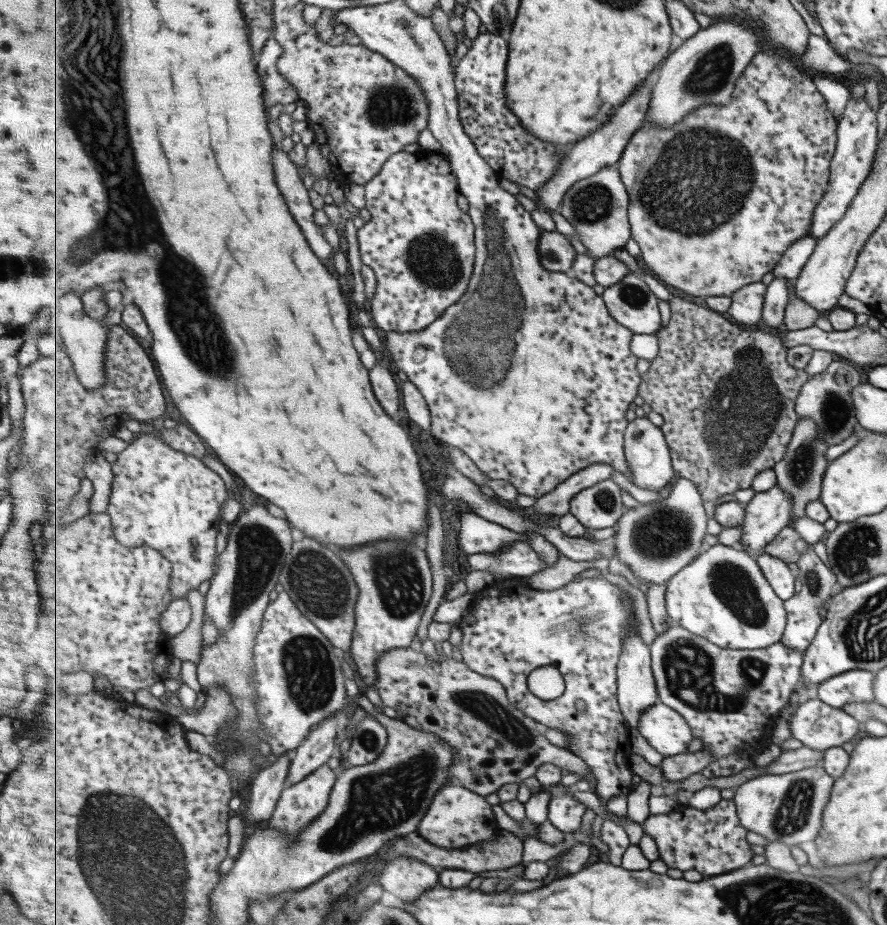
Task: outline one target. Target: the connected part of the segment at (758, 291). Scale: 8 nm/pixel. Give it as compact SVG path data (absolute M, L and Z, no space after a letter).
M763 282L748 284L735 292L728 314L739 324L755 327L764 316L765 297L768 286Z

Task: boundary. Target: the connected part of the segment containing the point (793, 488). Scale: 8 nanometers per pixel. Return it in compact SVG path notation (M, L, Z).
M801 417L797 421L792 442L789 443L788 454L773 468L777 473L779 486L793 496L791 497L793 506L790 528L795 527L799 518L807 517L807 504L811 504L811 502L819 498L821 478L828 465L825 459L825 450L827 450L827 447L827 443L817 437L817 425L813 423L813 417Z

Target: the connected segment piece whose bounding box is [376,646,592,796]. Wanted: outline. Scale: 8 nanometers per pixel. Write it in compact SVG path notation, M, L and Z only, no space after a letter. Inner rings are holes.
M416 646L387 652L377 662L377 673L379 678L376 688L382 703L392 707L399 720L413 728L433 732L451 744L455 749L453 766L449 766L452 776L457 783L480 796L497 794L507 784L522 783L531 776L535 777L543 764L557 764L564 772L577 772L581 776L592 777L591 767L585 759L569 749L551 744L541 724L509 700L508 692L501 681L475 672L464 661L453 660L444 647L438 649L437 660L425 652L422 654Z

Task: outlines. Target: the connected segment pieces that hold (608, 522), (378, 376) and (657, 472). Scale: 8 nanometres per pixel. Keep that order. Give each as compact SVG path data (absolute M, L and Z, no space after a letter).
M607 479L576 494L570 512L590 531L615 526L627 510L621 500L621 488Z
M375 364L370 370L373 390L377 399L384 405L385 411L392 417L396 418L401 410L401 392L395 376L395 369L385 368L381 364Z
M646 416L637 417L628 424L628 430L625 431L625 456L629 460L635 485L640 488L657 492L661 488L672 486L679 478L678 472L674 469L672 452L663 429L655 426Z

